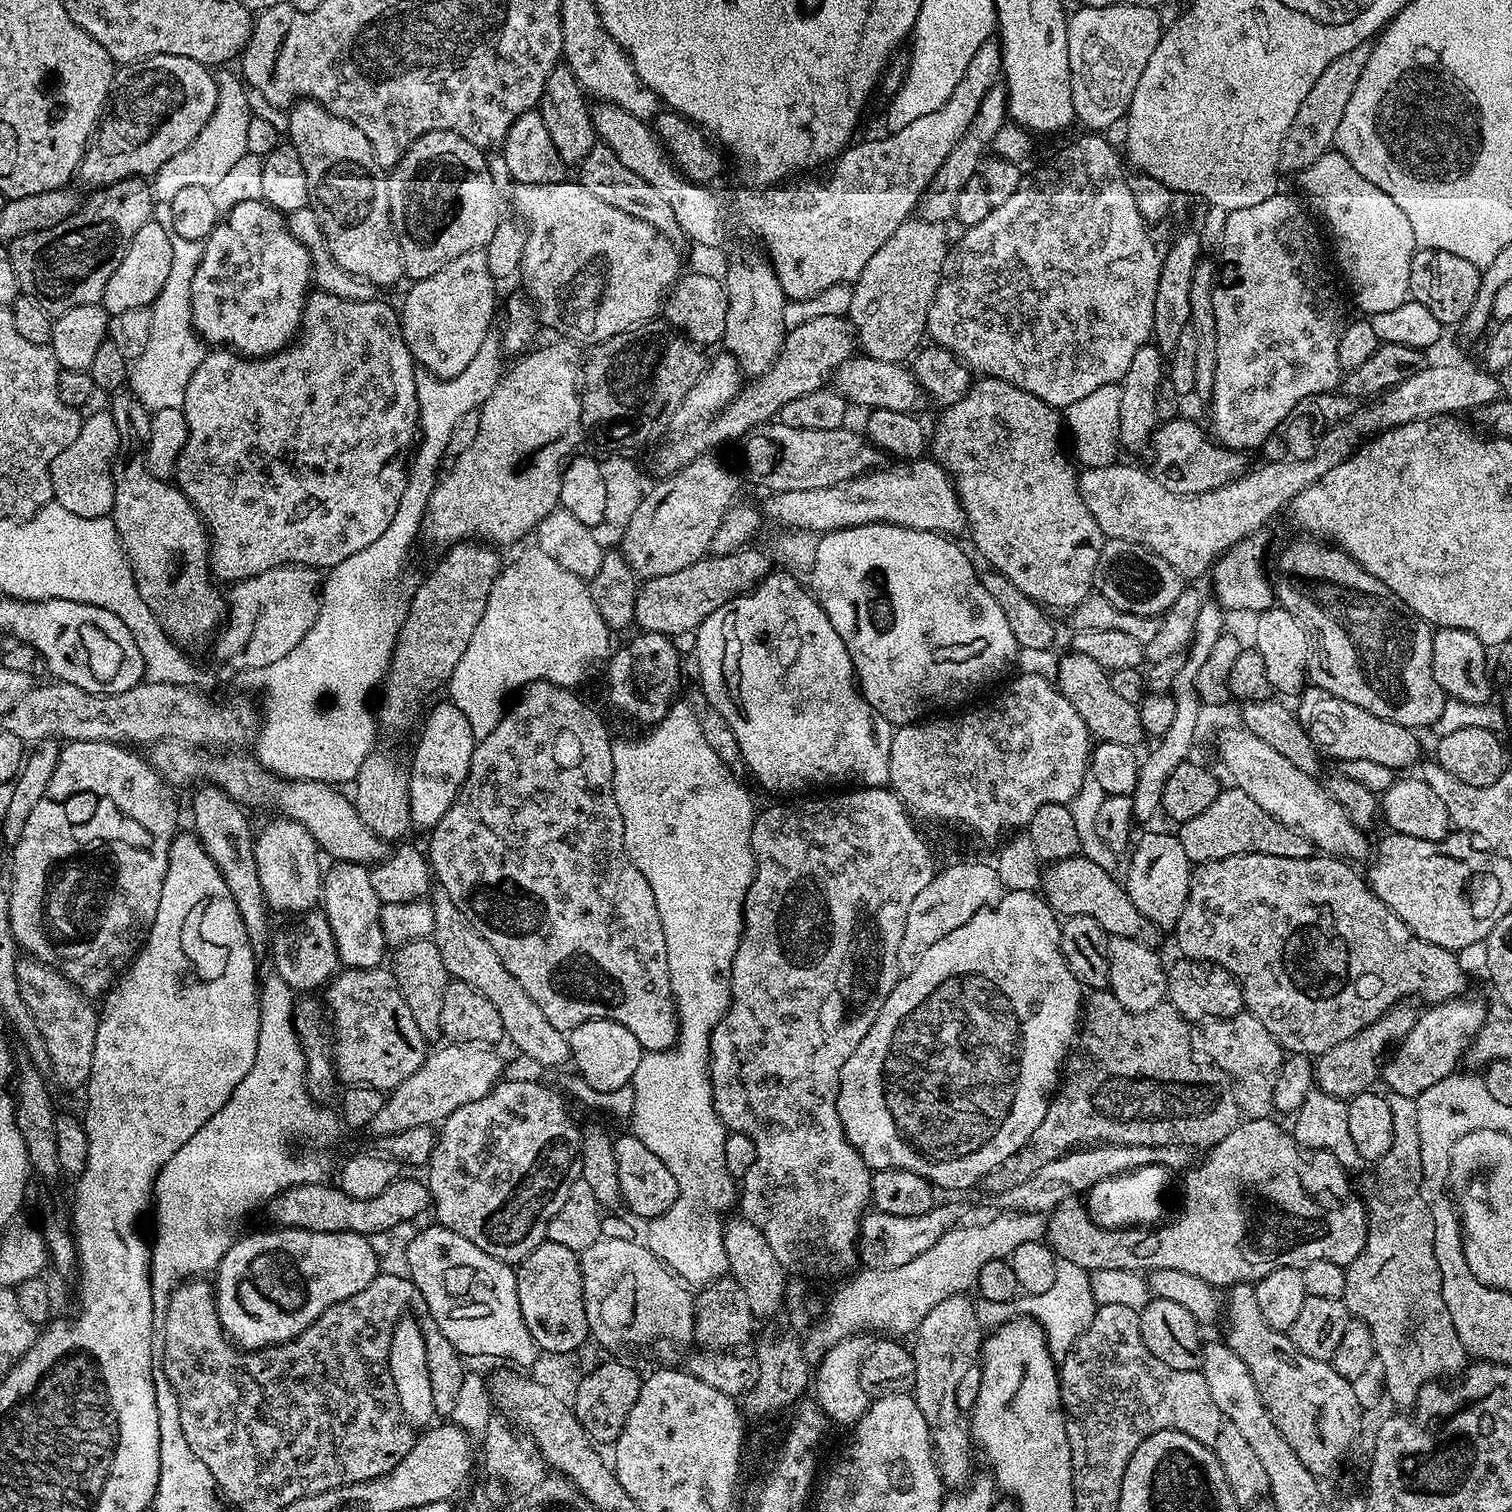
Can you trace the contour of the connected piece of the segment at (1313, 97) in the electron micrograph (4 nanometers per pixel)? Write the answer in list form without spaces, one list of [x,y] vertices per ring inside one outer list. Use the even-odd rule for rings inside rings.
[[[1363,44],[1350,50],[1350,54],[1342,54],[1342,58],[1334,58],[1334,62],[1318,74],[1318,82],[1310,86],[1310,94],[1306,94],[1302,106],[1298,106],[1298,114],[1294,114],[1294,122],[1290,122],[1280,153],[1281,173],[1298,174],[1314,166],[1314,162],[1335,145],[1338,125],[1342,123],[1342,114],[1346,114],[1346,102],[1350,102],[1350,94],[1354,94],[1354,86],[1358,86],[1358,78],[1362,78],[1362,70],[1371,53],[1372,44]]]

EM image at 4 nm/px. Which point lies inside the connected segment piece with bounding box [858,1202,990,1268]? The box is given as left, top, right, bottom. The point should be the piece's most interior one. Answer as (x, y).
(885, 1240)

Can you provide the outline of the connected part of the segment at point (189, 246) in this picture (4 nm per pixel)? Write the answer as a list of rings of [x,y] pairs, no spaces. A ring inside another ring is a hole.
[[[172,233],[171,249],[174,253],[169,277],[159,291],[158,298],[150,306],[152,314],[149,345],[129,367],[129,389],[151,413],[183,407],[186,386],[204,357],[202,342],[192,324],[190,306],[190,285],[201,261],[204,243]]]

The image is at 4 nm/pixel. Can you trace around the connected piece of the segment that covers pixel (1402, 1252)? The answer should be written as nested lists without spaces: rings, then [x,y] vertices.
[[[1388,1092],[1386,1099],[1390,1114],[1394,1114],[1394,1142],[1381,1160],[1375,1161],[1376,1185],[1372,1197],[1367,1197],[1368,1237],[1366,1246],[1354,1262],[1345,1267],[1346,1290],[1344,1304],[1349,1317],[1361,1320],[1374,1338],[1376,1360],[1384,1371],[1384,1390],[1387,1399],[1401,1404],[1401,1409],[1411,1409],[1420,1389],[1433,1382],[1443,1381],[1443,1376],[1459,1377],[1470,1357],[1450,1322],[1450,1310],[1442,1298],[1442,1270],[1434,1250],[1436,1223],[1430,1214],[1427,1195],[1422,1187],[1422,1150],[1418,1138],[1418,1106],[1413,1097]]]

